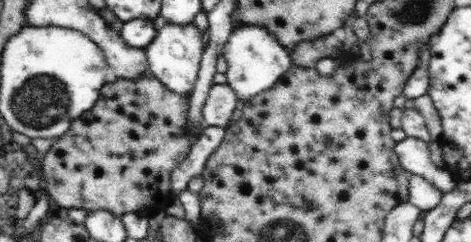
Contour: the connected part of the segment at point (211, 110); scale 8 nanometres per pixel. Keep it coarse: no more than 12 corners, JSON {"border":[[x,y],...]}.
{"border":[[213,84],[203,103],[204,125],[226,128],[237,96]]}

